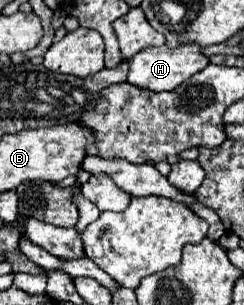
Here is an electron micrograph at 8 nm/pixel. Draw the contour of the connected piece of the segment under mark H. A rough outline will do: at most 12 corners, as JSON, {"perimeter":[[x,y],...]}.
{"perimeter":[[143,48],[127,82],[173,90],[209,64],[201,48]]}

